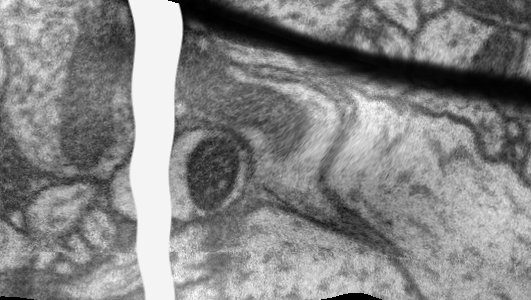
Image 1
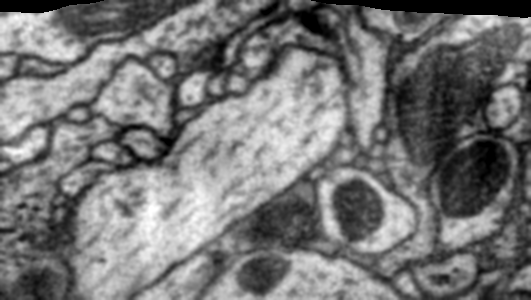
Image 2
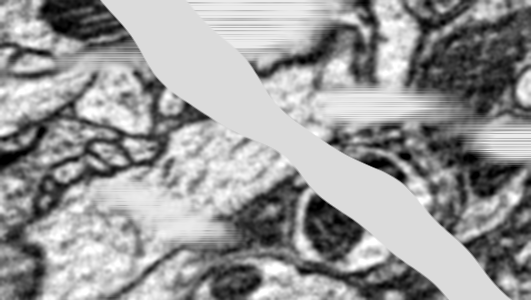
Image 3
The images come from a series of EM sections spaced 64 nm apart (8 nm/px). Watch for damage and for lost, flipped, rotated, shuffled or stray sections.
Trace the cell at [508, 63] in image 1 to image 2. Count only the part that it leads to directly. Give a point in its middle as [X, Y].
[136, 98]

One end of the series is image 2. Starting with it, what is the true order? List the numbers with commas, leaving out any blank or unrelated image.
2, 3, 1

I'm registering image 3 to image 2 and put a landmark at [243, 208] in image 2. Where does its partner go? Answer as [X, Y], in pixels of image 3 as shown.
[224, 212]

